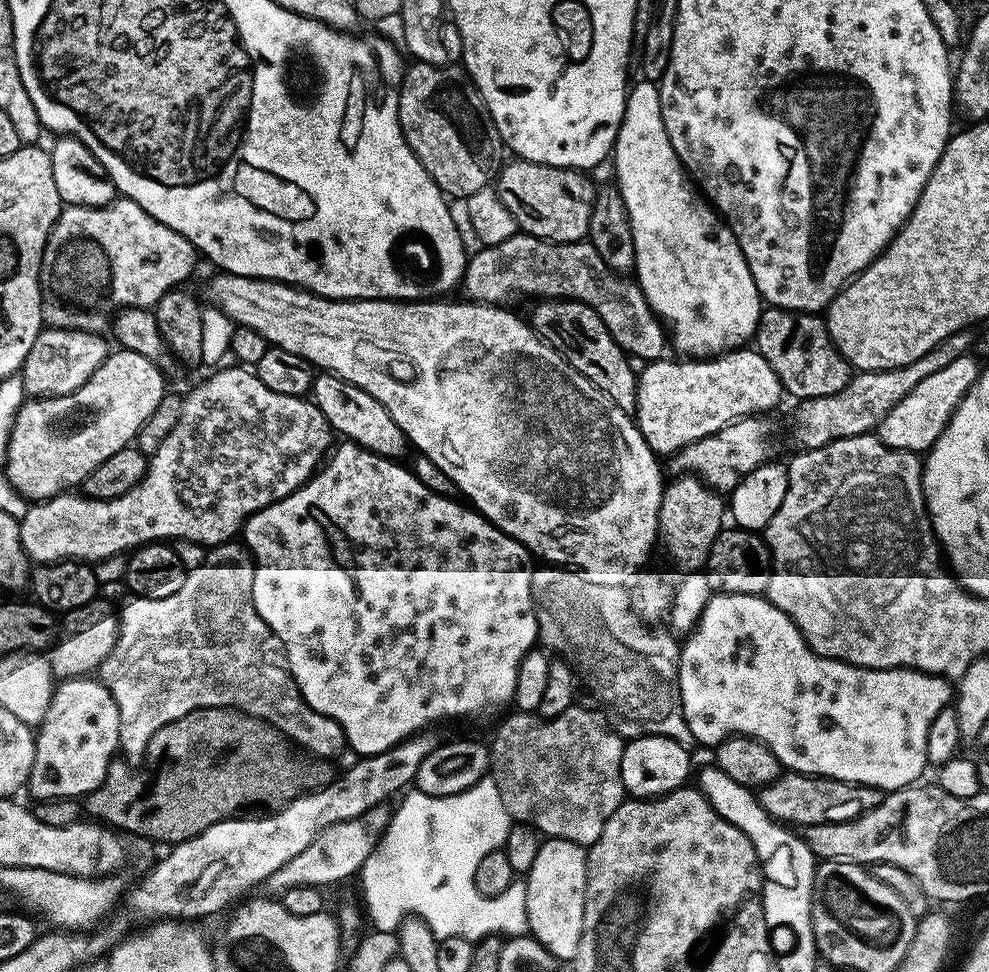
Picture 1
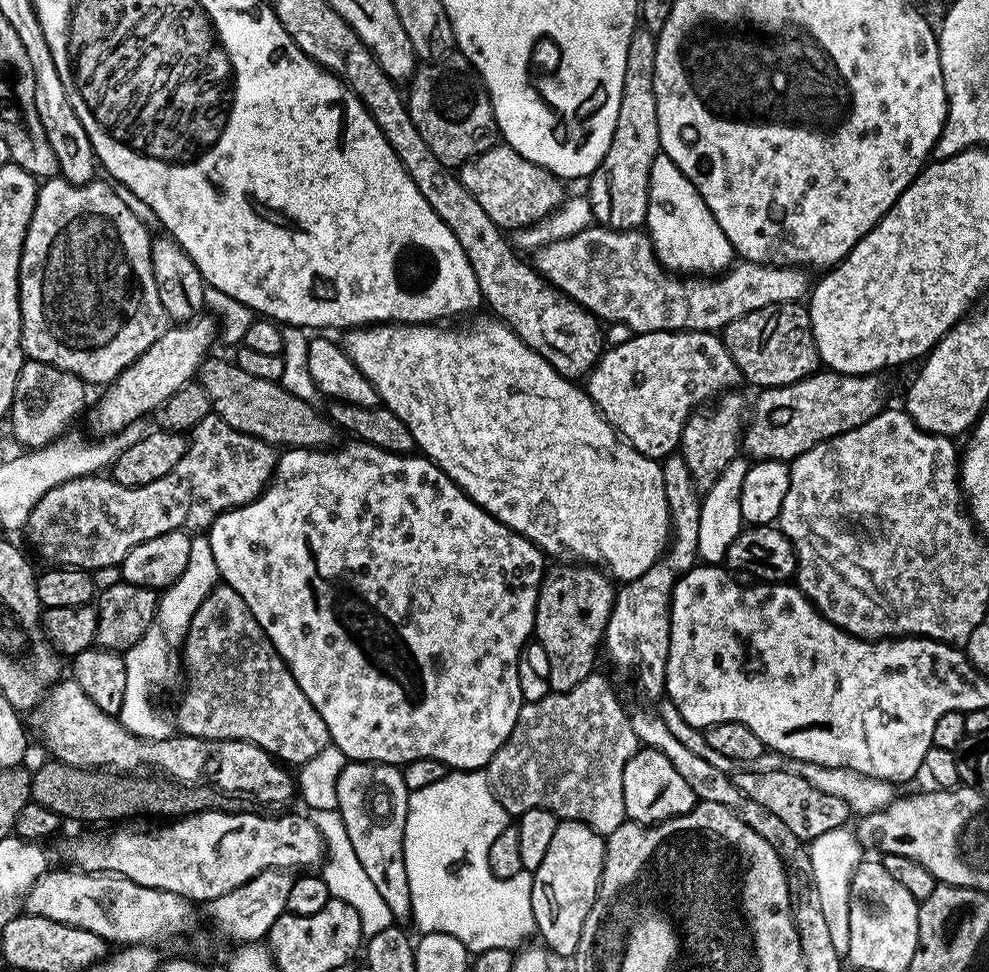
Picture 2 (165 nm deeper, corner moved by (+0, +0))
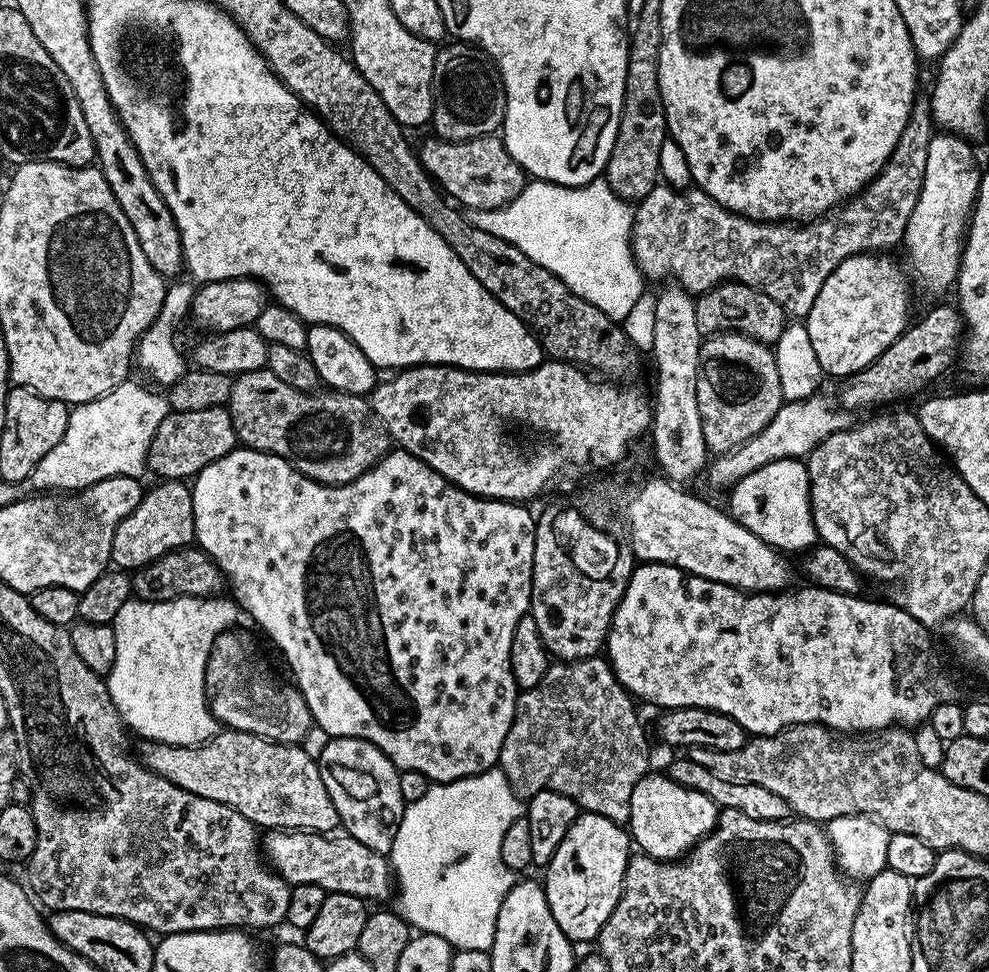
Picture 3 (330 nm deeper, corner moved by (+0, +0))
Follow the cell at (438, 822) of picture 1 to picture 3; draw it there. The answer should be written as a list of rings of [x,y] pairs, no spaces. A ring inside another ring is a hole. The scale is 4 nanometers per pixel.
[[[499,767],[449,784],[429,786],[418,802],[405,807],[390,853],[398,896],[400,892],[400,915],[413,929],[446,938],[453,949],[488,952],[494,942],[498,910],[514,883],[513,873],[502,862],[502,834],[506,834],[510,822],[521,819],[521,816],[521,797],[516,795]]]

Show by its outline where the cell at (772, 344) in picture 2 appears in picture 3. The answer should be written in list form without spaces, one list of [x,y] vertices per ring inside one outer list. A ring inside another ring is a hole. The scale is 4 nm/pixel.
[[[730,280],[714,286],[709,292],[701,292],[695,297],[696,317],[701,337],[715,336],[721,332],[741,332],[743,336],[772,346],[790,323],[784,307],[774,298],[762,294],[737,280]]]

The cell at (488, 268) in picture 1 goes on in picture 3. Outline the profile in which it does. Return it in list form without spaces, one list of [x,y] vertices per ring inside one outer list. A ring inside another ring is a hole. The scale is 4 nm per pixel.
[[[917,99],[906,122],[906,130],[902,138],[898,138],[898,146],[894,146],[890,158],[884,163],[884,169],[857,196],[833,208],[827,216],[811,222],[751,220],[726,210],[700,188],[692,186],[687,190],[677,190],[666,183],[657,182],[654,190],[650,190],[650,194],[646,194],[646,198],[635,205],[632,217],[632,257],[649,281],[663,281],[667,272],[673,272],[681,288],[699,294],[709,292],[714,286],[727,281],[737,280],[739,284],[774,298],[774,302],[781,304],[789,317],[807,317],[810,306],[814,306],[814,298],[818,298],[818,290],[822,290],[822,282],[826,282],[826,278],[838,270],[843,260],[851,256],[880,254],[892,250],[888,248],[903,241],[910,214],[914,214],[914,206],[926,178],[926,154],[930,150],[933,135],[929,101]]]

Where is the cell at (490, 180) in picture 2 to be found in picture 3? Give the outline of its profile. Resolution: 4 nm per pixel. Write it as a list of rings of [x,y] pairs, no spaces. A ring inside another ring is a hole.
[[[499,135],[451,142],[431,139],[418,148],[420,165],[457,205],[468,210],[494,210],[506,206],[524,189],[526,173],[514,158],[510,158]]]

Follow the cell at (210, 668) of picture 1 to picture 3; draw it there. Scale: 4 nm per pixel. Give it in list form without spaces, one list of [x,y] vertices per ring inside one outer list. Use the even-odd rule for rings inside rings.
[[[236,631],[218,633],[213,648],[210,650],[208,664],[204,667],[204,694],[208,698],[208,709],[211,710],[217,725],[223,726],[225,729],[254,734],[279,744],[299,745],[314,725],[304,696],[295,683],[289,682],[287,679],[284,681],[268,665],[268,660],[264,657],[263,650],[256,645],[254,637]]]

